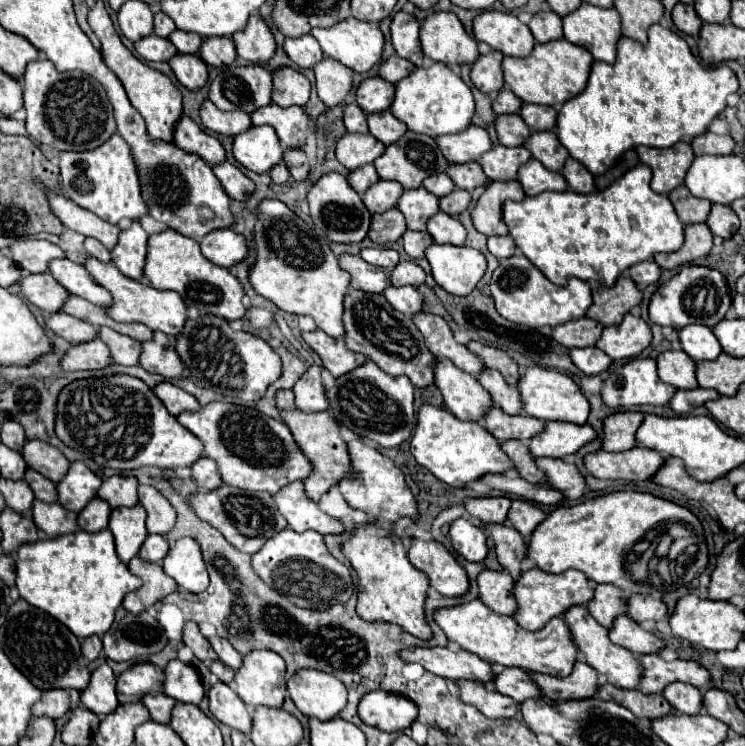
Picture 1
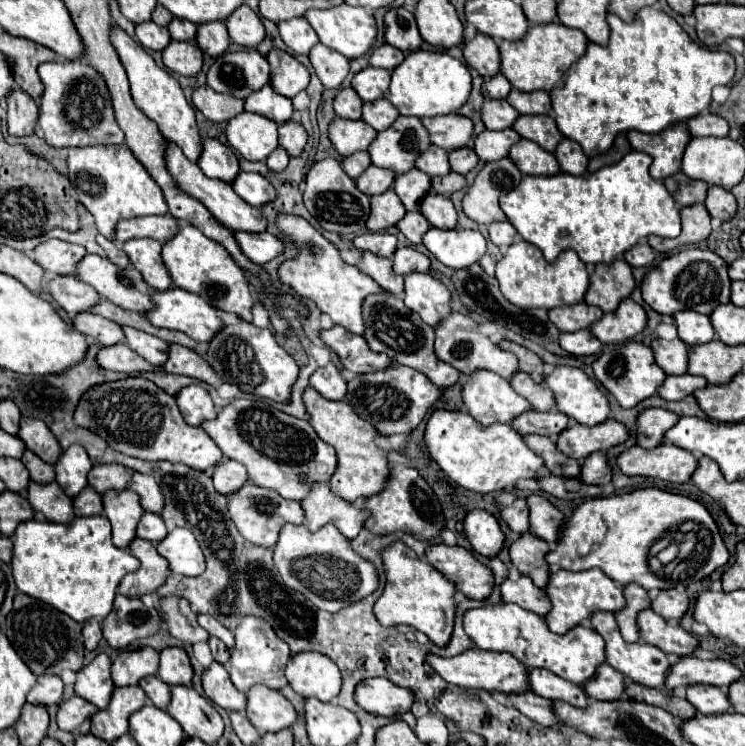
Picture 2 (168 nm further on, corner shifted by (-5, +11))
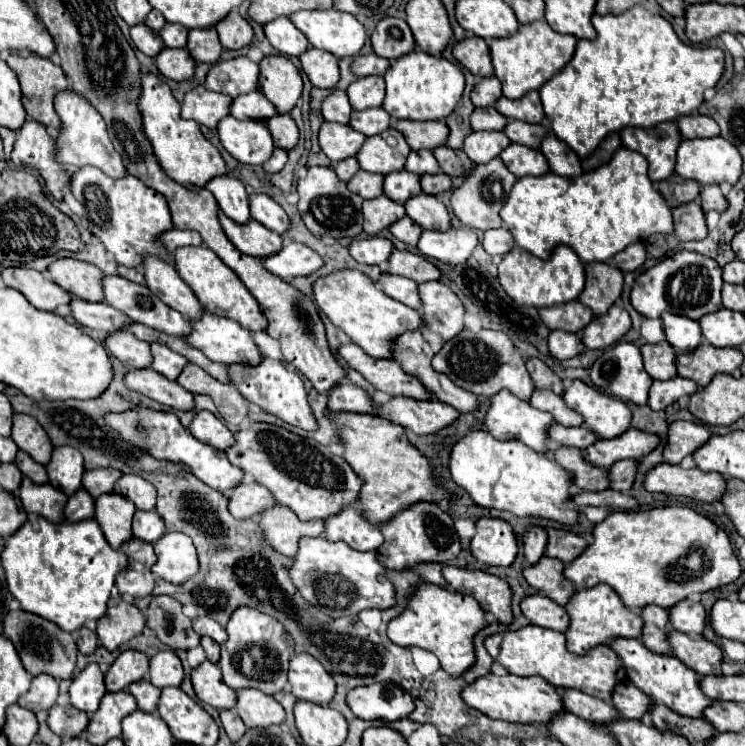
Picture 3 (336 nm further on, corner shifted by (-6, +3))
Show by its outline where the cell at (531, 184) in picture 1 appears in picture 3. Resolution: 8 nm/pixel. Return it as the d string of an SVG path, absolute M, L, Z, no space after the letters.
M510 143L500 153L500 159L508 167L508 171L514 173L516 177L548 173L548 163L546 163L546 157L540 153L540 149L530 149L518 143Z

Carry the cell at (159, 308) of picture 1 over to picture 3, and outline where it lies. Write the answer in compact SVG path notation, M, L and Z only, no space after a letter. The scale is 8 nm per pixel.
M204 313L202 319L192 323L192 333L186 341L216 363L260 365L262 361L262 353L258 351L250 331L242 329L232 319L212 313Z

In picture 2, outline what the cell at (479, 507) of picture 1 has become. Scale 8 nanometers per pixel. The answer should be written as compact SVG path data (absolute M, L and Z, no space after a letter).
M517 497L511 505L501 505L497 503L501 519L515 531L515 533L525 533L529 531L529 509L525 499Z

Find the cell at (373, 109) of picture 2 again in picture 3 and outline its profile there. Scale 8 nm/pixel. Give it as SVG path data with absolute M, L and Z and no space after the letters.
M382 107L352 111L350 127L364 133L366 137L372 137L372 135L378 135L380 131L386 131L390 127L390 115Z

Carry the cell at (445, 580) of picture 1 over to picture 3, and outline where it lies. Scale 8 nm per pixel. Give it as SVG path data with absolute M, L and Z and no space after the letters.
M444 565L444 577L454 591L472 595L490 617L504 625L512 623L512 589L504 579L484 571L458 569L452 565Z

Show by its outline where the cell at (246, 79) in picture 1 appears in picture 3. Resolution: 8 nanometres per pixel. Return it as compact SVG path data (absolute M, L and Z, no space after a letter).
M248 57L218 61L206 75L206 87L230 97L248 93L258 87L258 65Z

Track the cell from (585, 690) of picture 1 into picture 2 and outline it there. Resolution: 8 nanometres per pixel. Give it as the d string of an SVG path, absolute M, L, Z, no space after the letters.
M603 663L595 671L595 677L583 685L583 691L589 699L601 699L601 701L615 701L621 697L625 689L625 679L619 671L615 671L611 665Z

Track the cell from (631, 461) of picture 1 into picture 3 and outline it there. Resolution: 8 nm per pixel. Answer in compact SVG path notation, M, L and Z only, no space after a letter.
M662 463L648 473L644 487L652 493L674 497L682 495L706 503L716 503L726 493L726 479L720 473L702 473L700 469L682 469L680 465Z

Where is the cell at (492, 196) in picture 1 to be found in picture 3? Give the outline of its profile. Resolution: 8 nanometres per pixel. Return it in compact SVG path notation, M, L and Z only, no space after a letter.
M494 157L490 163L476 165L470 171L470 175L464 179L464 183L452 191L452 197L450 197L452 211L466 227L480 229L480 231L498 229L502 225L502 219L498 213L504 207L514 183L516 183L516 177L506 169L500 157Z

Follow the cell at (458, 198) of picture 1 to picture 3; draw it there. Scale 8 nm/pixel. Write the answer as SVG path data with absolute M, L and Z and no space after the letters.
M434 173L434 175L422 175L420 177L420 187L424 193L430 193L430 195L440 195L444 191L448 191L452 187L452 181L446 173Z

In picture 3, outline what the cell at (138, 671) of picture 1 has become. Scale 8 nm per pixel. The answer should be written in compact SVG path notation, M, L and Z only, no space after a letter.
M122 651L106 673L106 691L122 691L130 683L144 679L148 673L148 657L140 651Z

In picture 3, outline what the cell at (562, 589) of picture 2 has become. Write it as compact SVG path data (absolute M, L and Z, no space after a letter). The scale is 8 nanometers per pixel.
M596 585L592 589L582 589L576 591L570 603L566 605L566 611L570 615L570 627L566 631L568 639L568 649L576 655L584 655L596 645L610 645L618 637L630 637L630 639L640 639L644 621L638 611L628 609L620 597L612 591L608 585Z

